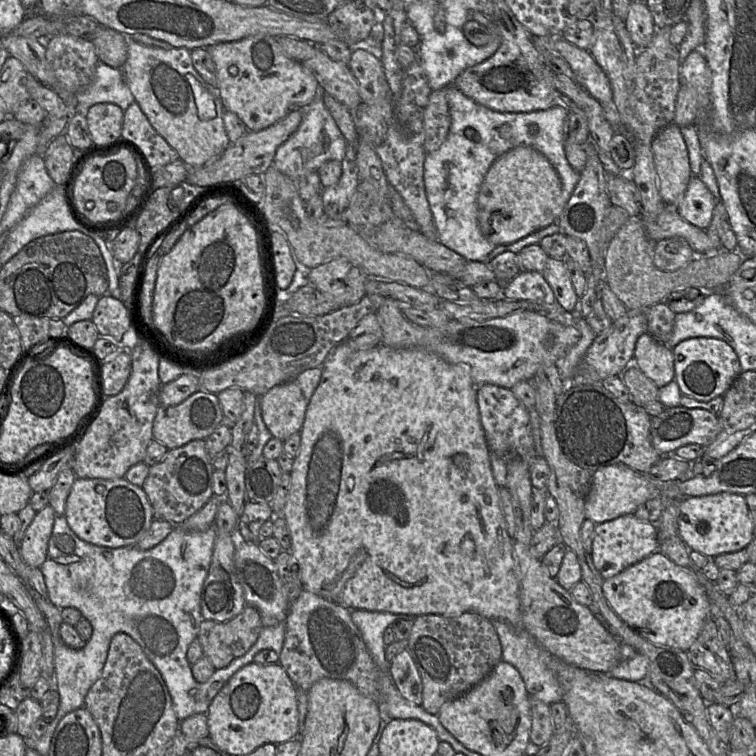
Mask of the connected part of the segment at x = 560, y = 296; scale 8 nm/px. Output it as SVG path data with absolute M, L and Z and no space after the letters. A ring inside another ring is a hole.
M549 257L541 273L553 290L557 303L568 312L576 312L579 297L575 292L564 261Z

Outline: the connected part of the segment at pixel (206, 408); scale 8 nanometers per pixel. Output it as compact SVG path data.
M198 390L174 406L159 406L153 421L153 438L168 450L181 447L192 440L206 439L223 422L223 412L217 394Z

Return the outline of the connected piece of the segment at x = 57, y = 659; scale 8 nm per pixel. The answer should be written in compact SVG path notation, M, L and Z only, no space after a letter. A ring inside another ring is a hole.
M64 515L56 516L48 541L47 557L39 567L44 576L48 598L42 597L35 589L28 589L34 603L46 618L53 642L54 684L51 689L56 689L60 696L54 720L61 720L68 713L84 706L88 691L101 677L111 639L119 632L133 638L161 673L180 721L194 714L206 714L213 699L230 678L242 667L254 662L254 656L258 652L273 650L280 655L286 631L284 622L262 627L257 641L250 650L233 660L227 667L215 670L207 682L199 683L194 679L191 664L187 661L187 650L192 641L198 637L200 624L204 620L200 606L201 592L211 564L216 535L215 526L210 526L204 531L186 531L181 527L174 527L162 542L148 550L140 550L136 546L110 548L81 540L69 527ZM65 607L78 609L92 626L92 636L82 649L74 650L68 647L60 637L59 628L63 622L60 612Z

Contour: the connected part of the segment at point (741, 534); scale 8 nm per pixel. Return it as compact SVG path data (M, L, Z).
M721 492L681 500L678 535L690 550L699 552L710 559L746 548L753 540L754 534L753 521L745 496Z

